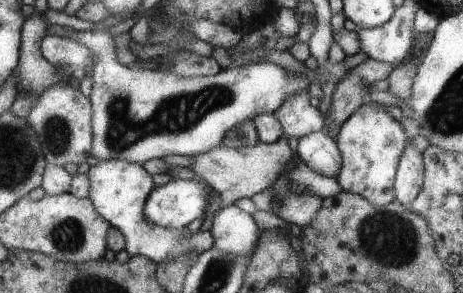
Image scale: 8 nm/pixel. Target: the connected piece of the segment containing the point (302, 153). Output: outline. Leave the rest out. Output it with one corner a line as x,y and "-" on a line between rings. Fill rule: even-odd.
319,130
300,136
295,150
296,155
315,173
335,177
342,162
336,141

